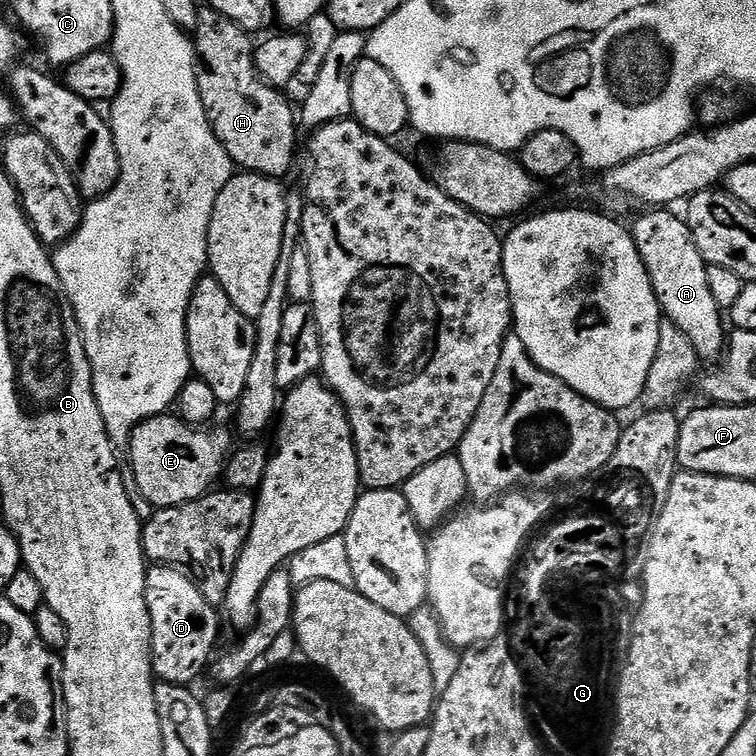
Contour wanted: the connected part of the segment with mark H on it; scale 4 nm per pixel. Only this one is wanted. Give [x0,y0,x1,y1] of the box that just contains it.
[194,6,298,178]

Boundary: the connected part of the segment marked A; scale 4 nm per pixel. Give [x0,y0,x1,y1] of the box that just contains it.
[630,210,726,361]

